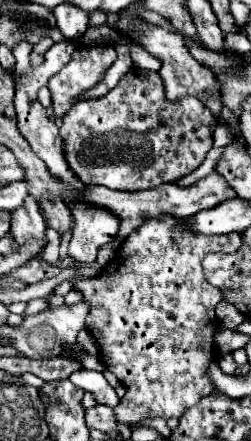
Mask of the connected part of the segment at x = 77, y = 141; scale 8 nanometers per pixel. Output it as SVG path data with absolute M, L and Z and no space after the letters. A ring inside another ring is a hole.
M134 68L106 96L80 100L76 108L70 108L60 126L60 136L64 140L64 158L84 184L104 184L112 190L148 190L162 182L176 182L196 170L212 148L214 128L216 118L204 104L200 104L200 100L168 104L168 100L164 100L164 86L160 84L158 72Z

